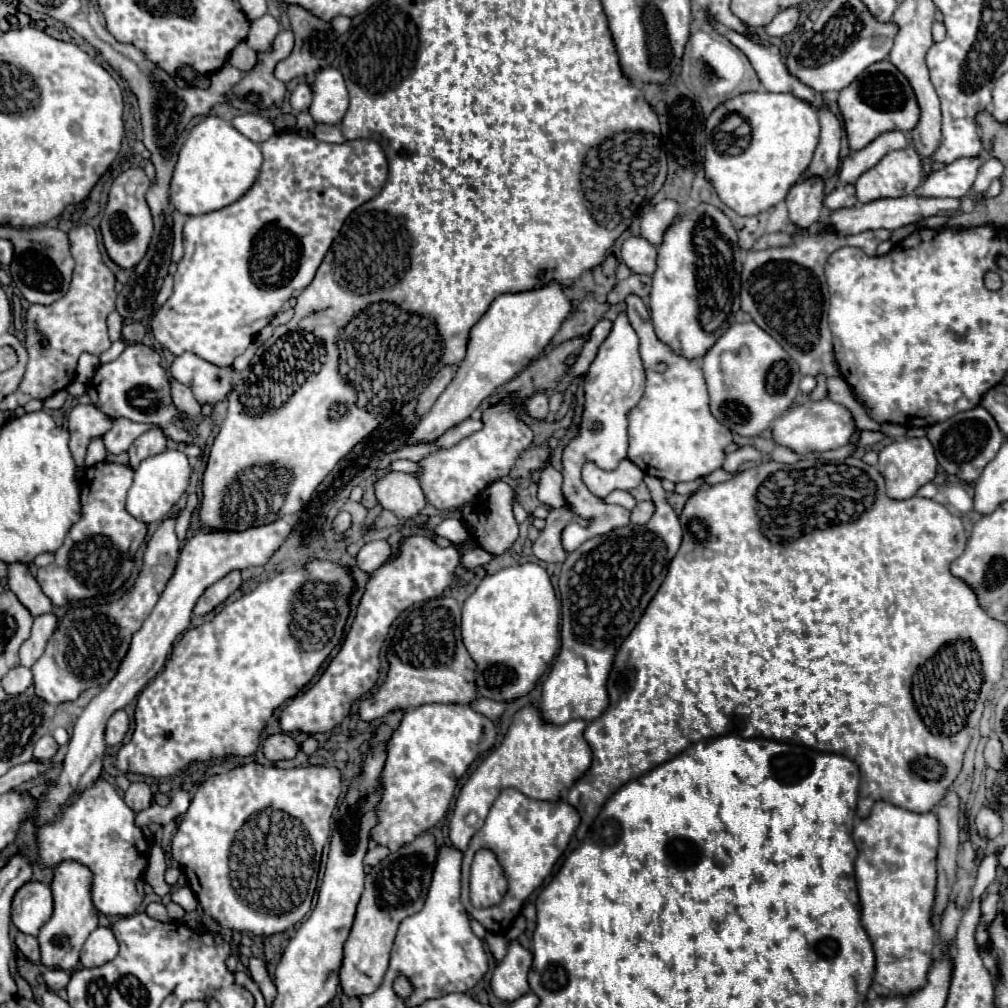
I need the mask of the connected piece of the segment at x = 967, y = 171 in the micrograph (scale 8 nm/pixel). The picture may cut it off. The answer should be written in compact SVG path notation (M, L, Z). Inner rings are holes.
M956 160L932 172L916 192L922 198L962 198L974 184L978 160Z

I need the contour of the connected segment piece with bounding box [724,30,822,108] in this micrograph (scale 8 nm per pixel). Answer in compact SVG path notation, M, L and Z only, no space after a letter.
M726 30L724 36L748 56L762 86L768 92L794 92L794 96L802 96L802 100L810 100L810 104L814 104L816 108L822 106L822 102L814 94L814 90L808 88L806 84L802 84L796 76L792 76L788 72L784 58L782 58L782 52L776 46L756 44L734 30Z

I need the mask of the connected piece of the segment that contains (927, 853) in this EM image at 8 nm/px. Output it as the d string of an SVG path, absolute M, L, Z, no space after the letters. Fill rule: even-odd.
M876 802L868 818L860 820L852 832L858 848L854 862L862 926L874 946L876 972L872 978L872 990L880 996L910 994L926 984L926 972L934 960L934 928L930 928L930 908L934 906L934 884L936 884L936 852L938 852L938 818L934 812L916 814L898 808L888 802Z

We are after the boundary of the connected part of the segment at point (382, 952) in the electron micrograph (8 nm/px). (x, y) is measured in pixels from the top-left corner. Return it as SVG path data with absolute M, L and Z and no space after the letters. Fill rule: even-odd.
M422 832L420 836L416 836L412 844L402 846L400 850L392 852L386 860L382 860L378 866L368 870L366 888L356 910L356 920L346 942L346 956L340 970L340 984L348 996L370 994L380 986L384 972L388 968L388 958L398 924L406 916L412 916L422 910L432 882L436 858L438 846L434 834Z

